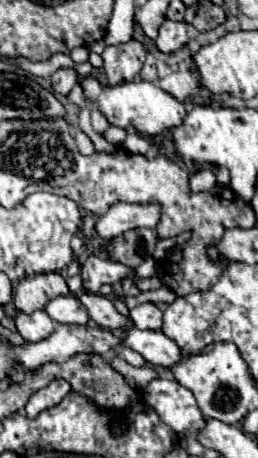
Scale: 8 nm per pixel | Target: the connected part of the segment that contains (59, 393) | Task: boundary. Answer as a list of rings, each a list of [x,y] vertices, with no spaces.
[[[55,380],[55,382],[51,382],[49,386],[37,390],[37,392],[29,398],[29,402],[27,402],[27,406],[25,406],[27,416],[29,416],[29,418],[37,418],[39,412],[43,412],[43,410],[47,410],[47,408],[51,408],[51,406],[57,406],[69,392],[71,392],[71,386],[69,386],[69,382],[65,382],[65,380]]]

